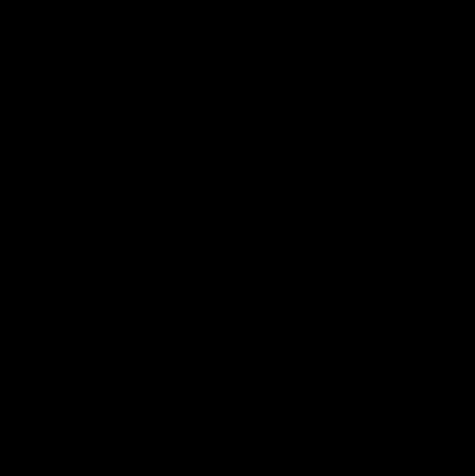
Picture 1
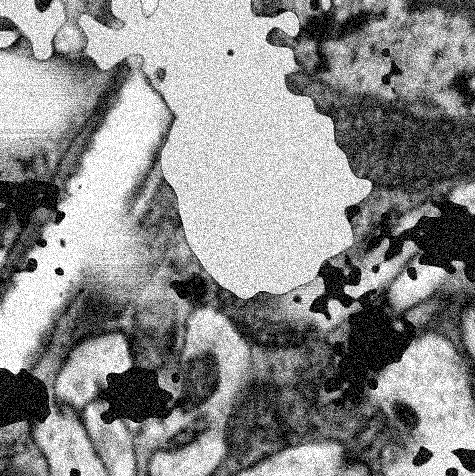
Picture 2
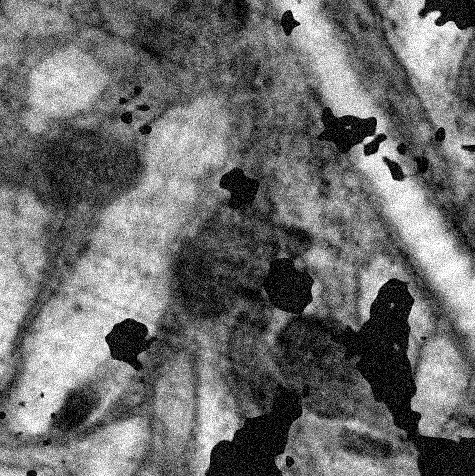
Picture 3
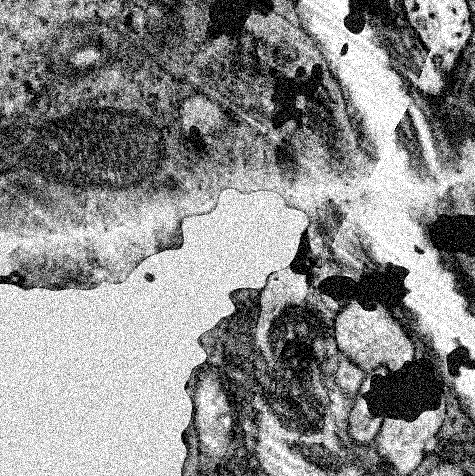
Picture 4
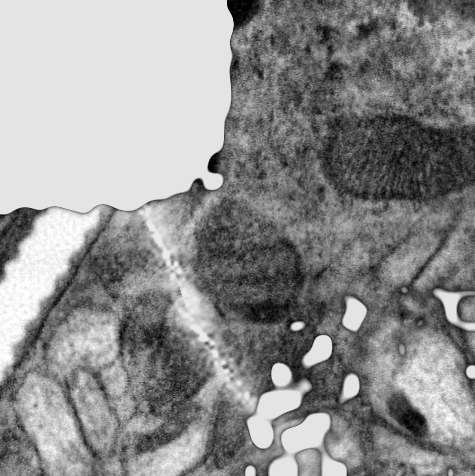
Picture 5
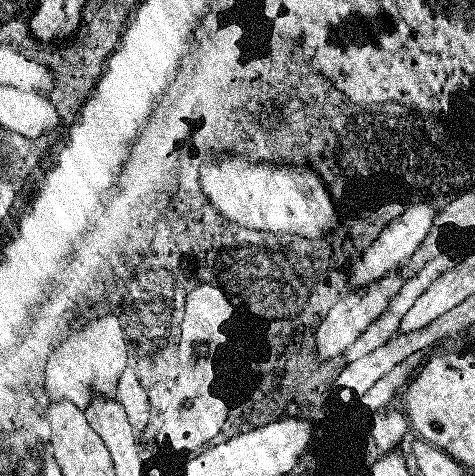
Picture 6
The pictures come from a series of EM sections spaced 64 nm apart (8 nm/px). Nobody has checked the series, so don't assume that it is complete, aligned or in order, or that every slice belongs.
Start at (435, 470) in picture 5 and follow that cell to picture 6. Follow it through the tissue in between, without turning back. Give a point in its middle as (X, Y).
(388, 429)

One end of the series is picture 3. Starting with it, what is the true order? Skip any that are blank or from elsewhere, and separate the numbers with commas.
3, 4, 5, 2, 6

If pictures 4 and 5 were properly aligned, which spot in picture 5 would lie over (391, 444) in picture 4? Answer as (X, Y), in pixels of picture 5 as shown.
(66, 433)

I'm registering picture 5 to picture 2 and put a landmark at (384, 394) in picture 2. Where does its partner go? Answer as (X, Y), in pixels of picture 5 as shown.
(395, 403)

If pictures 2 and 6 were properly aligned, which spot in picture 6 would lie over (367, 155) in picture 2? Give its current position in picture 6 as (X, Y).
(391, 161)

